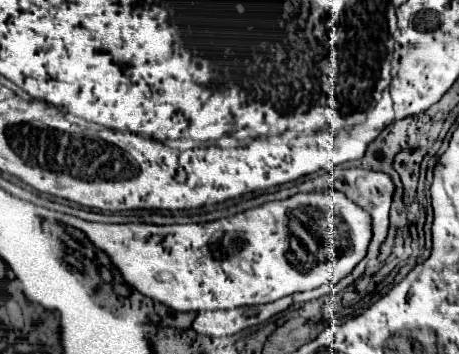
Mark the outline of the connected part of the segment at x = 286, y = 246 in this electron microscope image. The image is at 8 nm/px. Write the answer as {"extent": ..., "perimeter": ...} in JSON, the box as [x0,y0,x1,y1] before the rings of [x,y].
{"extent":[57,193,371,311],"perimeter":[[[299,193],[283,201],[271,201],[261,207],[239,213],[231,219],[193,225],[107,225],[89,223],[73,215],[57,213],[57,221],[81,229],[111,261],[119,267],[123,279],[143,295],[161,301],[173,311],[211,311],[235,309],[243,305],[261,305],[277,301],[297,291],[317,289],[325,283],[337,285],[365,257],[371,241],[369,215],[349,201],[343,193]]]}

